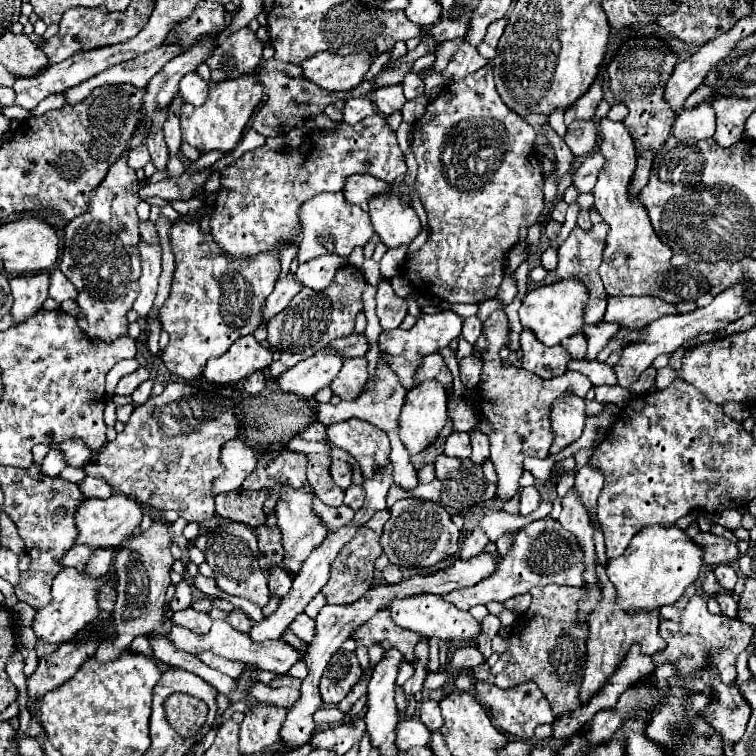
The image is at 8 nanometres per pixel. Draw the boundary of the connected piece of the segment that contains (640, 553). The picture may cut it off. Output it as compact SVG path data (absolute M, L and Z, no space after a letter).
M653 526L637 532L623 556L607 560L605 568L607 578L617 590L617 606L629 614L635 614L657 610L681 598L685 588L699 578L701 564L701 546L693 544L693 540L687 538L687 532L677 526L669 526L667 530Z

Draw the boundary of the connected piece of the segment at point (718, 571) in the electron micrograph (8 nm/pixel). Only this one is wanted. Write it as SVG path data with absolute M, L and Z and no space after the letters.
M721 564L721 566L717 566L717 568L713 570L713 574L715 574L715 578L717 578L717 582L719 582L719 586L721 586L723 590L727 590L727 592L733 590L733 586L735 586L735 582L737 582L737 574L735 574L735 568L733 568L733 566Z

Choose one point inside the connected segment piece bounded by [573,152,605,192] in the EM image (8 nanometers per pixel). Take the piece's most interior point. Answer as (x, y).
(584, 178)

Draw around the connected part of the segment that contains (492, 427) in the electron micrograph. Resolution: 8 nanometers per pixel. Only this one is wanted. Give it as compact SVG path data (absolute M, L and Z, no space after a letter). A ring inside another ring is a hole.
M497 310L493 312L485 324L483 332L487 336L487 350L481 354L481 380L479 384L465 396L469 396L473 408L479 412L477 430L489 438L491 444L491 462L495 464L499 484L497 496L509 500L519 490L519 478L523 474L523 460L529 457L544 459L549 455L553 444L553 430L551 430L551 404L563 394L585 396L591 388L589 378L581 376L579 372L569 372L565 376L557 376L553 380L541 380L525 368L517 366L503 366L499 358L499 350L509 344L509 324L507 316Z

